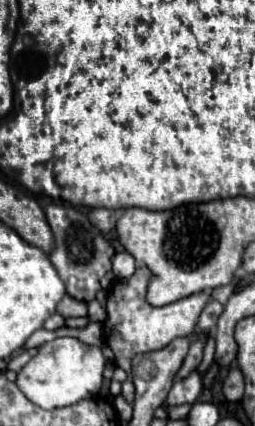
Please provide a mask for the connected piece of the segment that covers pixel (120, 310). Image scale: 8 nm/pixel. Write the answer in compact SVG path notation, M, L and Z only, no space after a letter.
M137 267L137 271L129 279L119 279L107 295L107 321L105 321L105 343L115 353L115 365L127 371L127 381L123 383L123 397L127 403L133 403L135 389L131 381L131 359L137 353L145 351L157 351L167 347L177 337L189 337L197 331L197 321L201 311L205 309L209 295L207 293L195 293L191 297L185 297L181 301L175 301L165 307L151 307L145 301L149 285L149 269Z

